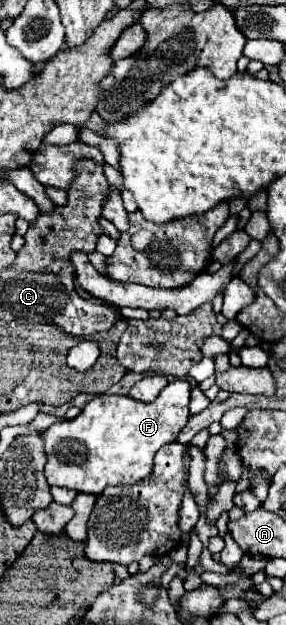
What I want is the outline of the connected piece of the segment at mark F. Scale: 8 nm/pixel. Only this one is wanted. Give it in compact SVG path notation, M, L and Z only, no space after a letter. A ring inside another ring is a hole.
M177 379L167 383L167 387L159 393L159 397L153 403L139 403L137 399L119 395L93 397L75 419L55 423L43 431L45 441L43 449L47 455L45 463L47 483L55 487L75 489L79 493L99 495L107 485L131 485L137 483L139 479L145 479L151 473L155 453L163 445L177 441L177 435L185 427L189 419L189 393L191 393L189 383L185 379Z

